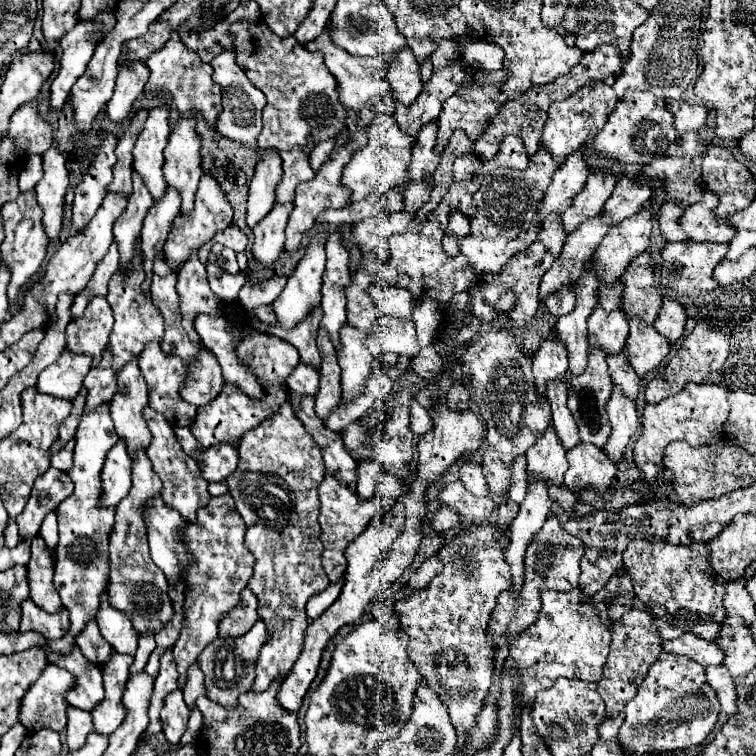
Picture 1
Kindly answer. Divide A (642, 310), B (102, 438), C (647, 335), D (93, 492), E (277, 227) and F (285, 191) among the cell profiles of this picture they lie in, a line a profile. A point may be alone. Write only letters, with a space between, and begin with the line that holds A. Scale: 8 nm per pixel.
A
B D
C
E
F

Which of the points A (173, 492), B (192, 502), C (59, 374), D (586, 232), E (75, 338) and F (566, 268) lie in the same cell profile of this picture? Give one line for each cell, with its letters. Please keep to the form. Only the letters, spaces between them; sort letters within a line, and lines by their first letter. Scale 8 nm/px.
A B
C
D F
E

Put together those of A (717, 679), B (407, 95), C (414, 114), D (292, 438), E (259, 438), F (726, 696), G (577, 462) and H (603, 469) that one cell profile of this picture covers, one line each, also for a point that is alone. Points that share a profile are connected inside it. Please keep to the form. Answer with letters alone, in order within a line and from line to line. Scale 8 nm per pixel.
A F
B
C
D E
G H

